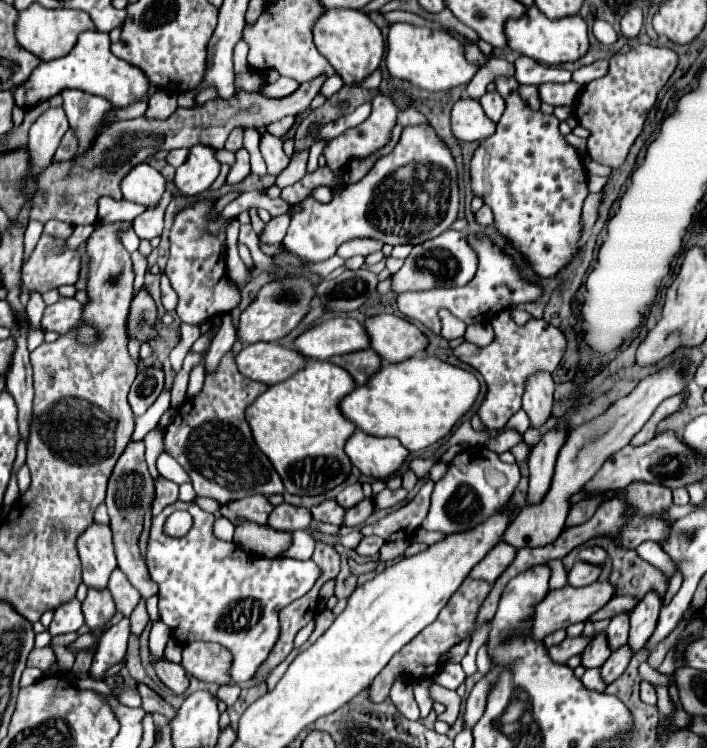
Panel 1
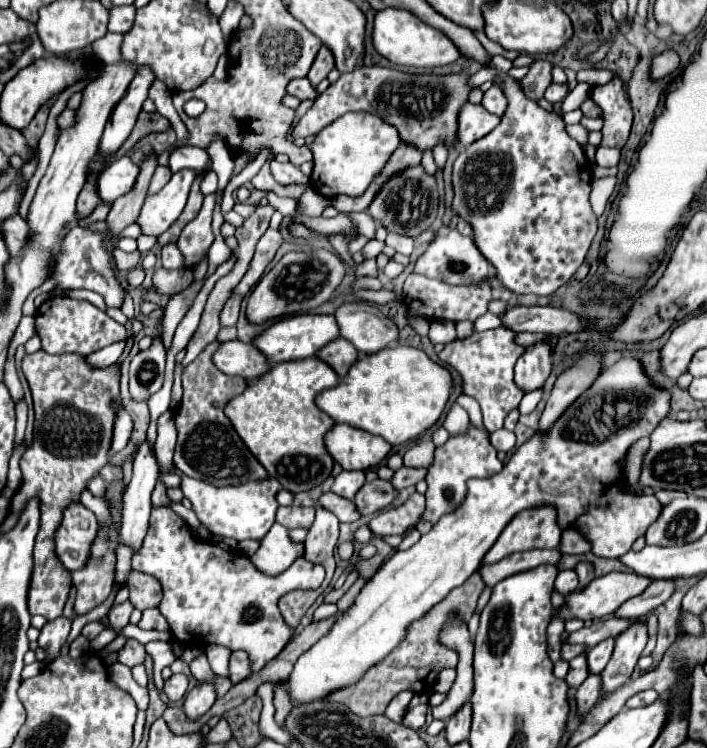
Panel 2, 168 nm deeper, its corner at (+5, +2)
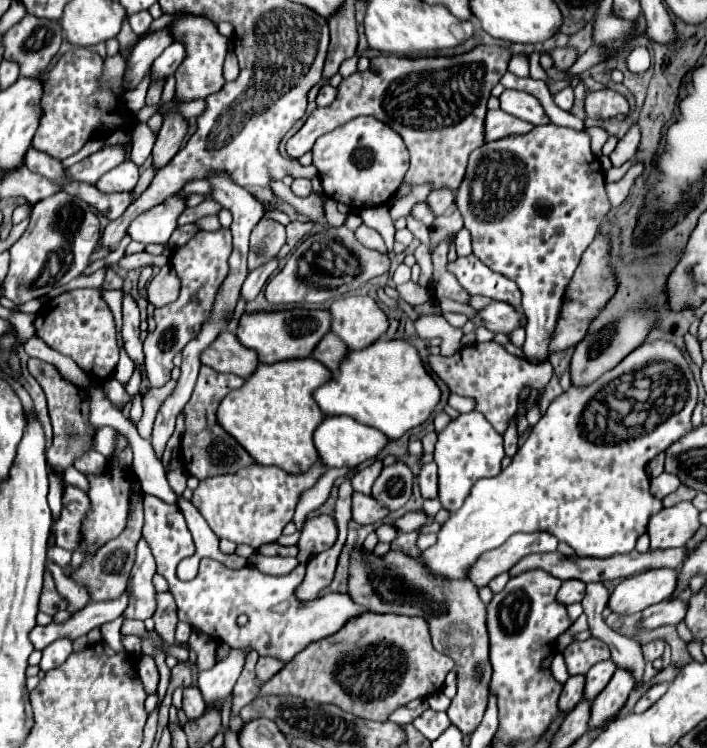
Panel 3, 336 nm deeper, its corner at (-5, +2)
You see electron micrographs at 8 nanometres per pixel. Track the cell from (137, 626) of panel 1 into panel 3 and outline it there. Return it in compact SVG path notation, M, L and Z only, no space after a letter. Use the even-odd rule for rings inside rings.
M138 656L136 668L138 668L138 676L140 676L146 692L148 694L156 692L156 686L158 686L158 668L156 668L154 658L152 656Z

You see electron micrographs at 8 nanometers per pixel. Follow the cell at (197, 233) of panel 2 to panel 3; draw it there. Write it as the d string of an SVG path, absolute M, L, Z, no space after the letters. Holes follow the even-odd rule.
M222 228L218 232L200 230L188 244L174 250L172 266L176 268L178 278L182 280L182 290L178 300L174 300L168 306L156 308L156 330L144 340L144 368L152 388L162 388L170 380L170 372L174 368L174 354L182 350L192 340L192 336L198 334L202 322L210 316L210 306L214 304L218 286L222 284L222 278L226 278L230 250L232 236L228 228Z

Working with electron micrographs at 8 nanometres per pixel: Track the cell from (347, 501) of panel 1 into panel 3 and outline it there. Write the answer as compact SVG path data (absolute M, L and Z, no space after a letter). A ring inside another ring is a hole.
M376 460L374 464L362 468L360 472L356 472L356 474L352 476L352 480L350 480L350 482L352 482L352 488L354 488L356 492L370 494L370 488L372 488L374 480L378 478L380 470L382 470L382 462L380 462L380 460Z

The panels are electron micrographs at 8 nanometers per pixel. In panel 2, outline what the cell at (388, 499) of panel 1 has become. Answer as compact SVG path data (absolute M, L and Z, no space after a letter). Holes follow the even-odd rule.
M402 466L402 468L396 470L396 474L392 478L392 484L394 484L396 490L402 490L402 488L408 488L408 486L416 486L424 476L426 476L426 470Z

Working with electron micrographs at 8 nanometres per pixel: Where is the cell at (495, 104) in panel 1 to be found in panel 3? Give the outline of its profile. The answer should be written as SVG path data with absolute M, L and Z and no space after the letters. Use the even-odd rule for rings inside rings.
M504 90L500 96L500 108L520 120L526 120L530 124L546 124L550 122L548 116L544 114L540 102L528 94L528 92L518 92L518 90Z

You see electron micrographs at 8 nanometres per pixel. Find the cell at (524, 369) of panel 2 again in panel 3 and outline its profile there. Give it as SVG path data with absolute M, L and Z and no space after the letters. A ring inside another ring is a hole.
M542 124L526 134L514 134L482 144L470 154L466 176L456 194L456 206L464 218L464 226L472 234L472 252L494 272L514 280L522 292L522 308L528 318L524 326L526 340L522 346L526 360L532 364L546 362L564 292L584 250L596 238L602 218L610 210L610 200L604 190L604 170L590 150L590 136L584 130Z

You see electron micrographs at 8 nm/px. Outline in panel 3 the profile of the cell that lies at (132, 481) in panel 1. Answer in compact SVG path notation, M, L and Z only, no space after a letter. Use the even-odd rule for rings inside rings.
M158 592L156 594L156 612L152 616L156 622L156 632L162 636L164 644L174 644L174 630L176 630L176 604L174 596L170 592Z

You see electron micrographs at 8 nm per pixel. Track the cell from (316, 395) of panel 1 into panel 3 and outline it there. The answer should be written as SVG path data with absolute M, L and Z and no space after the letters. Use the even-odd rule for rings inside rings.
M312 356L260 364L242 388L222 400L218 420L258 464L278 466L288 474L304 474L310 466L322 464L312 436L318 424L324 422L324 414L312 398L312 392L328 380L332 380L332 372L322 362L314 362Z

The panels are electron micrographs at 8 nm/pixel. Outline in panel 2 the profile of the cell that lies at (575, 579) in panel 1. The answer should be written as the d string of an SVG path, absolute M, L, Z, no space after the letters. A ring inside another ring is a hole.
M562 570L558 572L558 578L554 582L554 590L560 592L560 594L570 594L572 590L578 588L578 576L574 570Z

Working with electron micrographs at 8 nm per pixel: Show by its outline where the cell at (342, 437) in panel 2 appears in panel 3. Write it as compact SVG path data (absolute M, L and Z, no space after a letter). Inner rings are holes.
M326 416L324 422L318 426L318 430L314 432L314 444L318 448L322 462L328 468L356 468L366 460L376 458L388 444L388 438L376 428L358 424L350 416Z

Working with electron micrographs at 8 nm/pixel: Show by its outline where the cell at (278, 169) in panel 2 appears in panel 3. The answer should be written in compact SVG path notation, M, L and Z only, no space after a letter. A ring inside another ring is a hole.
M294 178L292 182L292 192L296 196L308 196L312 192L312 182L308 178Z

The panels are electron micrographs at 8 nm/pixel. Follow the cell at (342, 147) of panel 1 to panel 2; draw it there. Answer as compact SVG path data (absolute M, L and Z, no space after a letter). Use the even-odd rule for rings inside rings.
M348 112L318 132L314 142L308 144L310 152L314 154L310 186L326 198L334 198L338 194L362 196L370 182L382 172L398 144L398 132L376 114Z

